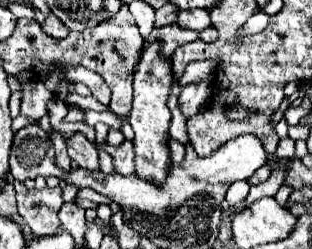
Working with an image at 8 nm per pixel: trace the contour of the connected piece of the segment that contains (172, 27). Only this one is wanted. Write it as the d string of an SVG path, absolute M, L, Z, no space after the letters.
M169 24L169 26L153 28L153 32L143 40L145 40L145 46L161 42L161 58L171 58L173 52L177 50L177 46L193 42L197 38L199 38L197 32L189 32L189 30L177 28L177 24Z

